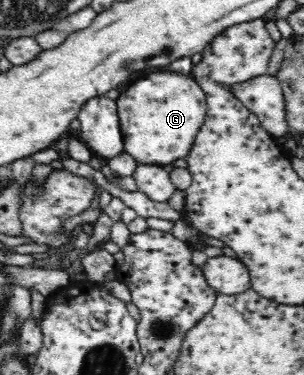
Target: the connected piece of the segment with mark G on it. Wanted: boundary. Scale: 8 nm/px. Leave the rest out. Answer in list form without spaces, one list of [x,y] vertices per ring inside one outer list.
[[[155,72],[145,80],[133,82],[117,98],[119,120],[123,132],[124,151],[133,156],[138,163],[163,166],[185,158],[194,146],[195,136],[206,120],[206,96],[195,79],[181,76],[177,72]]]

